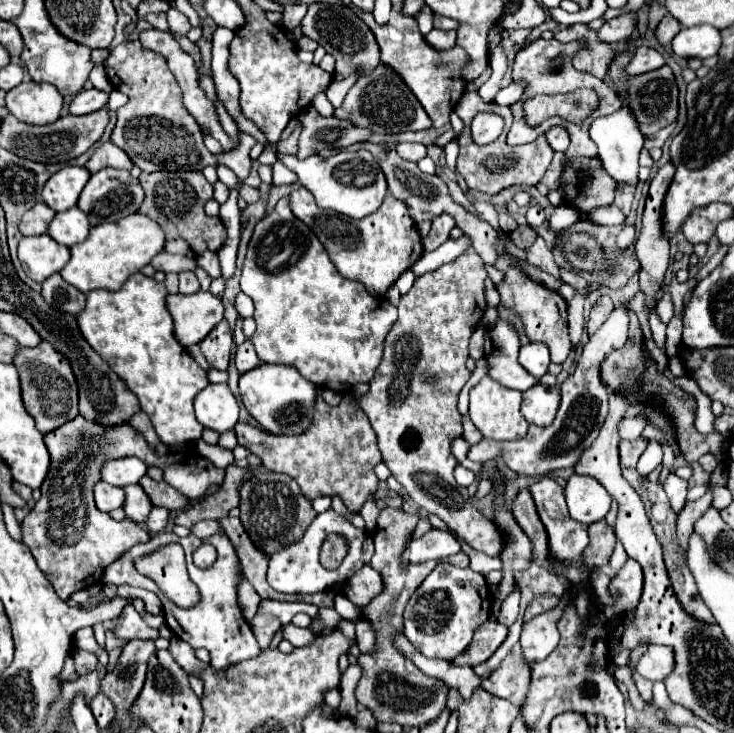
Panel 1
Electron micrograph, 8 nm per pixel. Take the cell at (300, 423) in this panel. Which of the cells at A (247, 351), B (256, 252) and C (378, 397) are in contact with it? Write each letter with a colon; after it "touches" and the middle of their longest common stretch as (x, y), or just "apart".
A: touches (251, 369)
B: touches (296, 369)
C: apart

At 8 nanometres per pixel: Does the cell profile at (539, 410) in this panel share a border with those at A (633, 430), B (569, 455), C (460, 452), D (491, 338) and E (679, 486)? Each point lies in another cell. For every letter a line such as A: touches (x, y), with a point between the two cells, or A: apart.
A: apart
B: touches (555, 415)
C: apart
D: touches (531, 387)
E: apart

